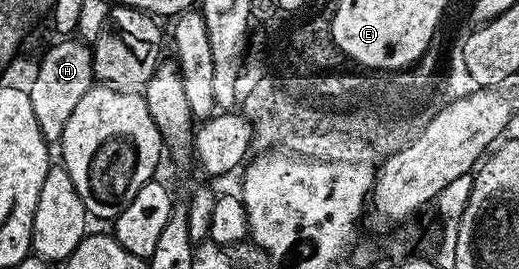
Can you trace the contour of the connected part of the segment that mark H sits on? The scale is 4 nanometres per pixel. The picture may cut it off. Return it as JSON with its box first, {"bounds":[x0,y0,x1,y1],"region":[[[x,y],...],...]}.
{"bounds":[28,39,94,143],"region":[[[58,39],[43,55],[34,78],[28,84],[28,92],[32,99],[32,112],[36,114],[36,123],[40,123],[40,131],[48,143],[61,142],[72,110],[94,84],[94,55],[87,42],[81,39]]]}

